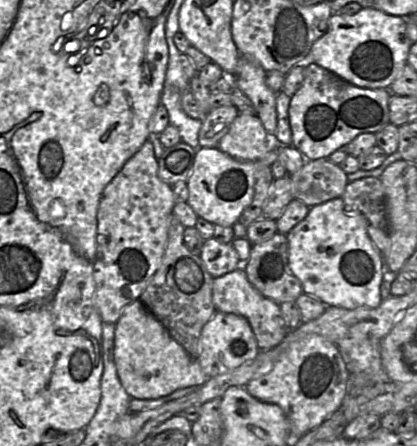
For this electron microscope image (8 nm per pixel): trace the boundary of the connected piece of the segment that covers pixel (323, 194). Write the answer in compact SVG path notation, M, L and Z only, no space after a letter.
M327 158L307 159L304 165L290 176L294 199L308 207L342 197L347 186L347 174L339 165Z

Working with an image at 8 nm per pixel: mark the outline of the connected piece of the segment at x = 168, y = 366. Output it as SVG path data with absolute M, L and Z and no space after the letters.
M140 299L126 305L115 323L113 357L118 378L131 398L160 398L181 388L201 386L210 378Z

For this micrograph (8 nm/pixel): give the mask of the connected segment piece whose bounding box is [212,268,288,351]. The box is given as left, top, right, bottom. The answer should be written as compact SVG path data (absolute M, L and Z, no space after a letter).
M242 268L214 278L212 299L217 312L237 314L248 320L260 351L278 345L288 332L280 306L255 289Z

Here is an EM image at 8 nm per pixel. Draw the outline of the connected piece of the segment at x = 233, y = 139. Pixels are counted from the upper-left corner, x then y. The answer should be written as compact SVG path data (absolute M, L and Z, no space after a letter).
M239 113L217 147L238 160L256 161L278 143L275 133L268 134L256 115Z

